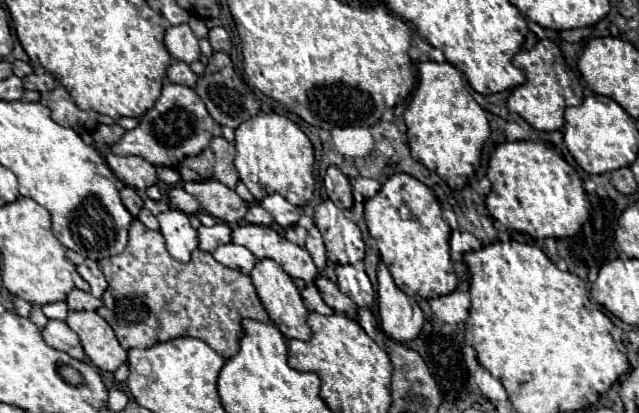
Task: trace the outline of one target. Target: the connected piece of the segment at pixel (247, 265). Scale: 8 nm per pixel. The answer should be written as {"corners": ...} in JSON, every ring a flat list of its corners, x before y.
{"corners":[[226,243,226,245,220,245,216,251,214,251,214,259,218,263,222,263,224,267,230,267,230,269,236,269,236,271,242,271,242,273,250,273,256,265,256,257,242,245,236,245,236,243]]}

